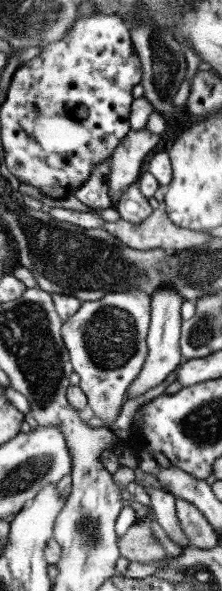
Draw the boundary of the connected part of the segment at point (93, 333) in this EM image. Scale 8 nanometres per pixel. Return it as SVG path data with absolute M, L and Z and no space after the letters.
M138 288L107 293L94 301L83 301L76 313L60 328L69 361L80 379L78 388L87 400L94 417L110 430L120 413L126 389L146 360L146 336L150 317L150 296Z

